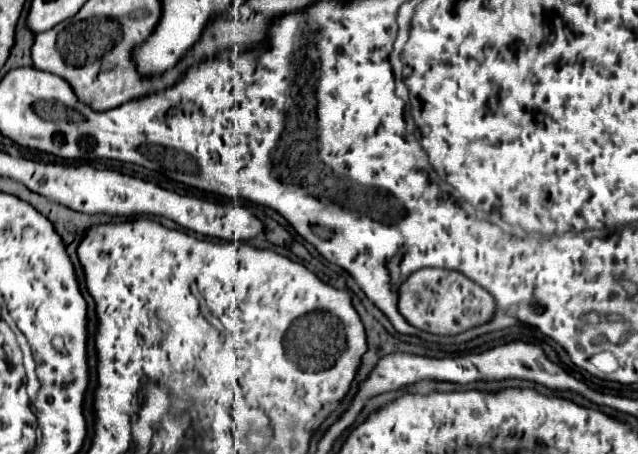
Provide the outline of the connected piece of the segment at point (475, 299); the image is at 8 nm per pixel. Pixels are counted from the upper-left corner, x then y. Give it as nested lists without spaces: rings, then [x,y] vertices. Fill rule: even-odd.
[[[423,268],[411,274],[399,286],[399,312],[403,318],[423,330],[437,336],[457,336],[475,326],[487,324],[495,314],[495,298],[455,270],[439,270],[439,268]]]

